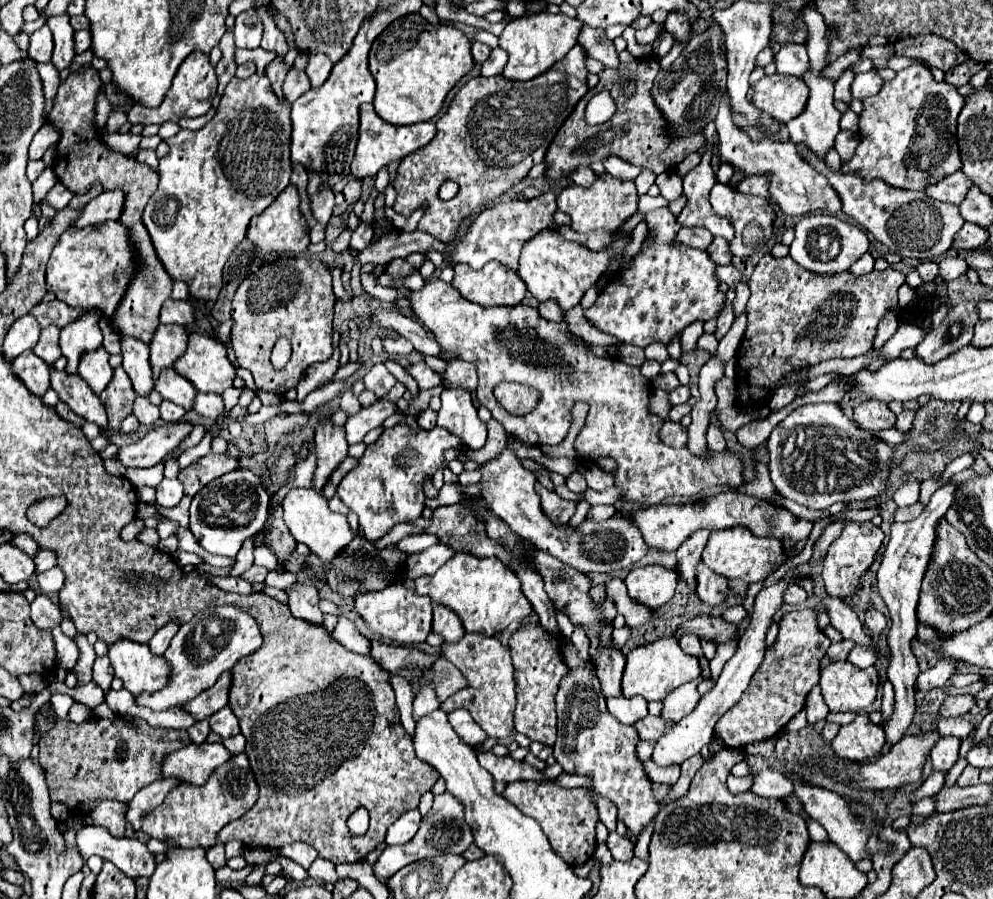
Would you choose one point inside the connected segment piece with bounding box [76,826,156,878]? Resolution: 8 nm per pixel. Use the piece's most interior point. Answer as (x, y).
(130, 855)

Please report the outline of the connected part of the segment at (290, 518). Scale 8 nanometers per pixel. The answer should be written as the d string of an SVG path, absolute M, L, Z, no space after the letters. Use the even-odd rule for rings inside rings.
M290 490L282 502L282 508L284 508L284 522L288 524L292 536L298 542L306 544L308 550L322 560L324 568L330 570L334 558L342 554L354 538L346 516L340 512L330 512L328 500L324 500L324 496L320 496L316 490Z

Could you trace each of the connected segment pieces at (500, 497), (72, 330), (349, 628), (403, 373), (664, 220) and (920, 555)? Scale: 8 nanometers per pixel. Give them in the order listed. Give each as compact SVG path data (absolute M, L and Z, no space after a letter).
M504 450L496 460L492 462L486 462L482 464L480 468L482 472L482 498L490 504L490 508L494 510L496 516L500 516L518 536L522 536L526 542L534 544L536 548L540 548L542 552L562 560L564 564L584 572L584 574L590 574L590 572L612 572L612 570L624 570L624 568L630 568L632 564L636 564L642 556L646 556L648 552L648 544L644 542L644 538L640 536L640 530L634 526L632 520L624 518L622 512L616 512L612 518L608 520L602 520L602 522L596 522L592 518L586 518L582 524L578 524L576 528L574 526L568 526L568 524L554 524L542 510L540 506L540 496L536 494L534 490L534 484L536 484L536 478L532 472L528 472L520 460L516 458L516 454L512 450Z
M88 310L80 320L68 324L68 328L62 328L60 332L60 350L62 356L68 360L64 368L68 374L76 374L78 362L86 352L94 352L102 346L96 316L100 316L100 312Z
M340 616L338 620L338 626L334 628L334 634L332 638L342 644L346 650L350 652L356 652L356 654L368 654L368 638L364 638L358 628L346 618L346 616Z
M387 360L384 362L388 371L399 381L403 382L408 390L412 392L412 396L416 396L418 394L418 388L416 388L416 381L412 378L407 370L402 367L399 363Z
M658 208L646 214L648 234L652 236L652 244L634 256L632 264L628 268L622 268L620 274L606 284L602 294L598 294L596 302L584 310L584 316L588 322L592 322L598 330L616 336L624 344L646 348L652 342L670 344L676 334L680 334L688 324L700 320L706 322L710 318L716 318L716 314L722 310L726 302L726 294L718 292L718 278L716 278L716 264L712 262L708 252L688 248L684 244L676 242L676 234L680 230L680 224L676 222L674 214L668 208Z
M946 484L946 486L938 488L930 496L928 506L924 508L924 512L916 520L904 522L904 524L894 522L884 558L880 562L878 592L884 598L888 610L890 610L890 620L892 620L890 622L890 632L888 632L888 646L890 646L890 652L892 652L892 662L890 662L890 668L888 668L888 680L892 682L894 692L896 692L894 714L888 720L888 724L884 726L888 744L896 744L896 740L902 740L906 728L910 726L910 722L914 718L914 684L916 684L916 678L918 678L920 670L918 670L918 662L916 662L916 658L910 650L910 642L916 636L916 628L918 628L918 620L916 620L918 592L920 592L920 582L922 582L922 576L924 576L928 560L930 560L936 524L938 524L940 518L946 516L948 508L954 504L956 490L958 490L958 484Z

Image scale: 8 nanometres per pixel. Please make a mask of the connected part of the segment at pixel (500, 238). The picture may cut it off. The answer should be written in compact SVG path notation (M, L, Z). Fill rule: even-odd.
M546 192L538 198L532 200L510 200L510 202L500 202L494 204L490 208L484 208L470 224L468 232L458 238L456 246L452 246L450 256L448 256L448 264L468 264L472 268L482 268L486 262L496 260L502 266L510 268L510 270L518 270L518 258L520 258L520 250L522 246L532 240L538 232L542 232L544 228L552 228L554 226L554 212L556 212L556 194L554 192Z

